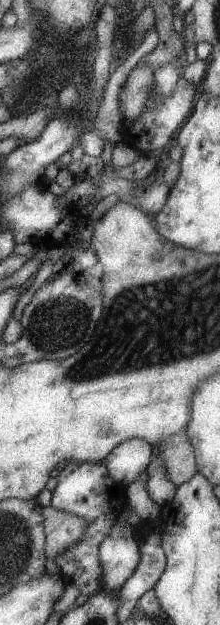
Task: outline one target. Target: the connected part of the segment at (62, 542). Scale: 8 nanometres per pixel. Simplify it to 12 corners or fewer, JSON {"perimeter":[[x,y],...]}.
{"perimeter":[[41,509],[44,555],[55,561],[87,531],[83,517]]}

